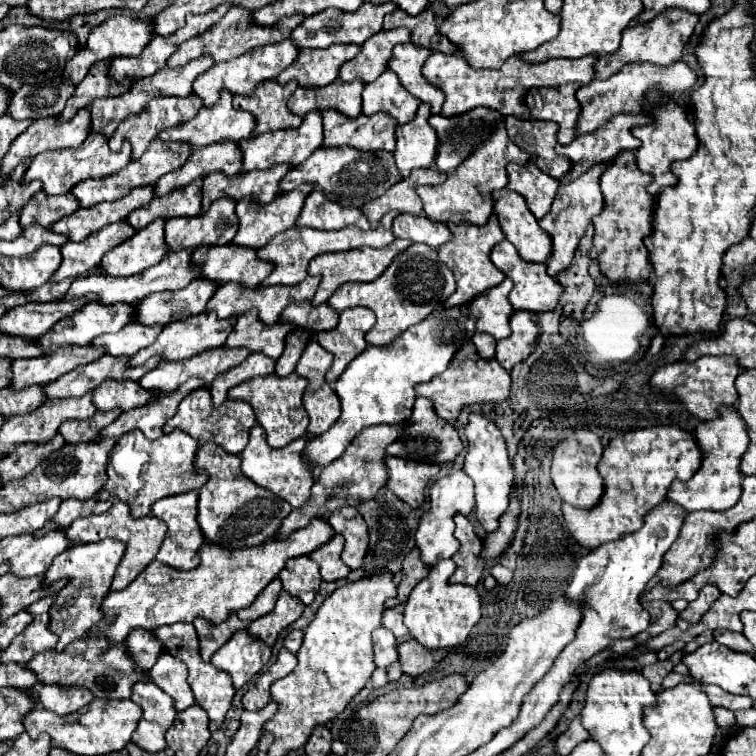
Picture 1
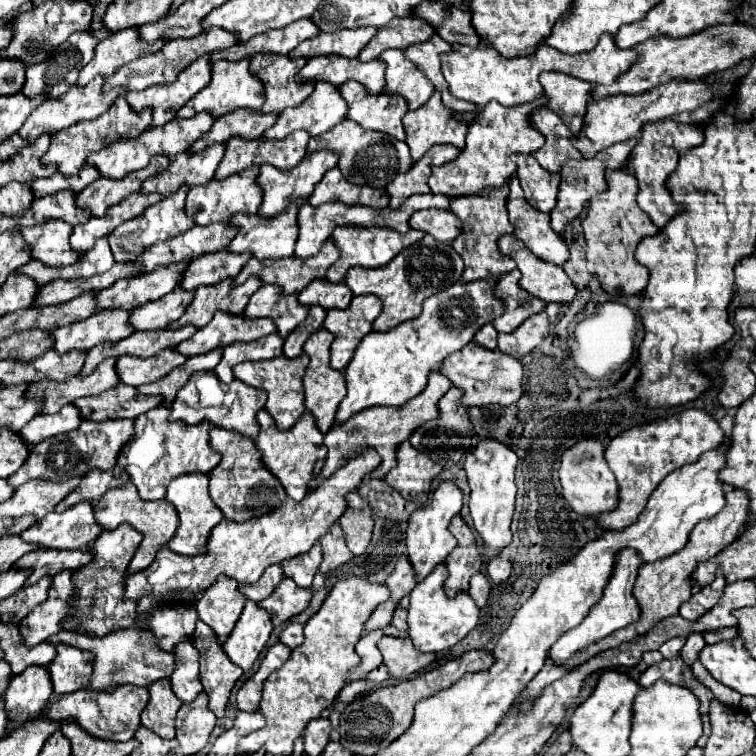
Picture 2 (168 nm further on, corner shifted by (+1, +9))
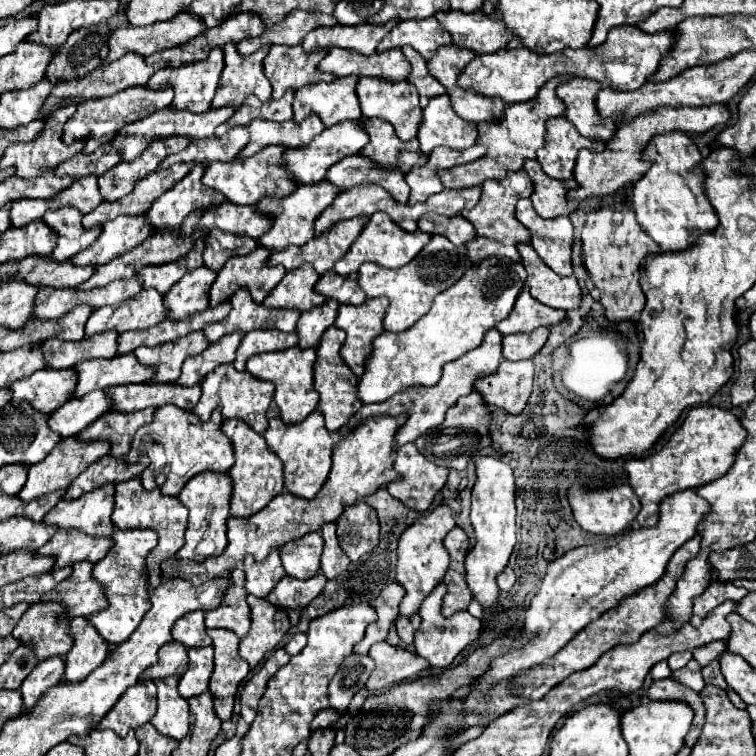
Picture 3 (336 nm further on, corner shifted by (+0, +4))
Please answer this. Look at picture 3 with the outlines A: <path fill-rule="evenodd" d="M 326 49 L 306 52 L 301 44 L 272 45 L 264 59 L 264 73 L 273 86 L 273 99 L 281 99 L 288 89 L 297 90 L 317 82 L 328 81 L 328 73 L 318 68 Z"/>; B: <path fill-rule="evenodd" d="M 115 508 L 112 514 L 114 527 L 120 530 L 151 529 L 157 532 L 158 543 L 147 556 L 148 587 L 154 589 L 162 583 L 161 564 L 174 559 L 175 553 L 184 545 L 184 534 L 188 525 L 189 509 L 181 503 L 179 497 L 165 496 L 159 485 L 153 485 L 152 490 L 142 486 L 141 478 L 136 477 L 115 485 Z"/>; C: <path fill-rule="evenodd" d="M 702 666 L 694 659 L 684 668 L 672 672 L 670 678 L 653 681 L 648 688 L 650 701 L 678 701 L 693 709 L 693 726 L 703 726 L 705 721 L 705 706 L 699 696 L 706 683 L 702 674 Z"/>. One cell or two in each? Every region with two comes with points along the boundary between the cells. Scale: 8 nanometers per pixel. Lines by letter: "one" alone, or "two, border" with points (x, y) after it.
A: one
B: one
C: two, border (671, 677), (678, 683), (682, 683), (698, 693)

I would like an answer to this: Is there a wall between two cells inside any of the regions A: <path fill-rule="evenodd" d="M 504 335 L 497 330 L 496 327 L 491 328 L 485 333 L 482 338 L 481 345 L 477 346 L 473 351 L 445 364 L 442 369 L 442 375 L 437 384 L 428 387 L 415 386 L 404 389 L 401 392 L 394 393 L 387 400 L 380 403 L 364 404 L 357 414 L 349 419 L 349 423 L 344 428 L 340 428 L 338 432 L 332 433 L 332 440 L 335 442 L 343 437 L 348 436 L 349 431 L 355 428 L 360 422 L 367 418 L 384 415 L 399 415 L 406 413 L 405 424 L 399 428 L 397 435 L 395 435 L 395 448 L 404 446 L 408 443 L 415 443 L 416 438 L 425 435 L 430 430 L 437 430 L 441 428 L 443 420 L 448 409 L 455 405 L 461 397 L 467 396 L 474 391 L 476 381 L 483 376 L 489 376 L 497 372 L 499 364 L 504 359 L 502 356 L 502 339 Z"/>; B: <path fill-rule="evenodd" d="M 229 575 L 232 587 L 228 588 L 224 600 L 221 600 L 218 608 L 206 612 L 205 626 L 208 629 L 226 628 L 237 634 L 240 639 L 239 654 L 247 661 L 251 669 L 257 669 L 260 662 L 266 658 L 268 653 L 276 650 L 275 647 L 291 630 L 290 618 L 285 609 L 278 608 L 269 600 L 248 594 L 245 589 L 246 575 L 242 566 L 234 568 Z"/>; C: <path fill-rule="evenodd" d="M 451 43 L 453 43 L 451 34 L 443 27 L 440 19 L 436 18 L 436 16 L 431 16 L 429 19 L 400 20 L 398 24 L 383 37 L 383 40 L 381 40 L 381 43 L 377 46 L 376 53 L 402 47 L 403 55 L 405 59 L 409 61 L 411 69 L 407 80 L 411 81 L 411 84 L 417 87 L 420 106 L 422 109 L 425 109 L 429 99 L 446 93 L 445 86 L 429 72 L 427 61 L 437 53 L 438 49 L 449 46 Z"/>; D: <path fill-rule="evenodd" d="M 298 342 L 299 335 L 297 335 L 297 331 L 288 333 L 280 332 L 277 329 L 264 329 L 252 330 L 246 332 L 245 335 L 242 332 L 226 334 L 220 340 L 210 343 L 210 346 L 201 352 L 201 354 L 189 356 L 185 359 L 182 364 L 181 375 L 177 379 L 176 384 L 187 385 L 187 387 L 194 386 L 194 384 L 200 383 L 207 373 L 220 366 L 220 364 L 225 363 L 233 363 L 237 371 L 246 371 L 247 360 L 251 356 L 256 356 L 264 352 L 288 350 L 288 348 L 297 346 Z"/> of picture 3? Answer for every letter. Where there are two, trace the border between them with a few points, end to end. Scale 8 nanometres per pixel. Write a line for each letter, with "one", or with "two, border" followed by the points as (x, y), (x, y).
A: one
B: two, border (248, 594), (246, 600), (250, 610), (250, 626), (245, 635), (240, 639)
C: two, border (402, 47), (408, 44), (428, 60)
D: two, border (244, 335), (236, 349), (232, 362)

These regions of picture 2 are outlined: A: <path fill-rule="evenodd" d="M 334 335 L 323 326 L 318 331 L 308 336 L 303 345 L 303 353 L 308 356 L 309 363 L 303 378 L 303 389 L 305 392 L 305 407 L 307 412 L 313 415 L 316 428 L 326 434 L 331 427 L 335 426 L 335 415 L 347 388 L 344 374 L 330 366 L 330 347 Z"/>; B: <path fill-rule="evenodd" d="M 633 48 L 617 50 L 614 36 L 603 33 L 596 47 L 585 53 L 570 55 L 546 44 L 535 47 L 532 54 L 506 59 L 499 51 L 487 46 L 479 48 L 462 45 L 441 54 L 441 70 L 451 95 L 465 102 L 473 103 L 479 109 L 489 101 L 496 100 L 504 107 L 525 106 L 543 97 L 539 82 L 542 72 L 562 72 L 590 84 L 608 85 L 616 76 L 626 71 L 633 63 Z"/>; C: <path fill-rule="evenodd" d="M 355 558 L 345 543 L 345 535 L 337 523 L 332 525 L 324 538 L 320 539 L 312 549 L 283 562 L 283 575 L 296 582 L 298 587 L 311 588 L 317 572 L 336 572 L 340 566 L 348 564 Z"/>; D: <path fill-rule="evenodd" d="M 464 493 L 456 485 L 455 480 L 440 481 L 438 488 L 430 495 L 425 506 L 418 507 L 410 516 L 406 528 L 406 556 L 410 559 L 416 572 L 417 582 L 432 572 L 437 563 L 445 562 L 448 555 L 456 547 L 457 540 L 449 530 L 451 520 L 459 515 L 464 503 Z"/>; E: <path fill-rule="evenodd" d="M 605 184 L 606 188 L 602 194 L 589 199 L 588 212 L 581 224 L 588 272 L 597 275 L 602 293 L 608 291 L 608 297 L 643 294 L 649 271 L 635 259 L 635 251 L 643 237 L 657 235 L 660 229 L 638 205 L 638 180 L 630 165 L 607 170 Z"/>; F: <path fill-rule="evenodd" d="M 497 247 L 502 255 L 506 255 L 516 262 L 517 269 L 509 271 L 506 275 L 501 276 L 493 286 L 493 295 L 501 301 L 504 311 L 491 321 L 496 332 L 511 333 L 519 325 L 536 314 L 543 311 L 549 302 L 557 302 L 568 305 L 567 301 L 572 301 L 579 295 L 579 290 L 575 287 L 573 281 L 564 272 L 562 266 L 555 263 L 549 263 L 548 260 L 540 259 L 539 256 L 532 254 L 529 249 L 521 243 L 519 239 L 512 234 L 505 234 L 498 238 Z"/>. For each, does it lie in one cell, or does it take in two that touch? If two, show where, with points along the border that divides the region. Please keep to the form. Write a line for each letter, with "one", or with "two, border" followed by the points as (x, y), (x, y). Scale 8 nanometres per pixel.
A: one
B: one
C: two, border (319, 541), (321, 550), (319, 571)
D: one
E: one
F: two, border (516, 269), (520, 274), (518, 279), (519, 285), (546, 303)

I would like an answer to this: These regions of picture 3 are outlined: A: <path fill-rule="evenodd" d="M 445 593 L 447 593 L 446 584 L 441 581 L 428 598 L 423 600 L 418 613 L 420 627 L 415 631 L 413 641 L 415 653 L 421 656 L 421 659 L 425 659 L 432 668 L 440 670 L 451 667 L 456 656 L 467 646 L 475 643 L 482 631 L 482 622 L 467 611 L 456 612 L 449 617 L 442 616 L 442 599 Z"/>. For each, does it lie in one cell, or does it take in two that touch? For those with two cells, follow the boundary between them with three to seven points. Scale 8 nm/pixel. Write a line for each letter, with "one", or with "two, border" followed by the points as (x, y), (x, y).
A: one

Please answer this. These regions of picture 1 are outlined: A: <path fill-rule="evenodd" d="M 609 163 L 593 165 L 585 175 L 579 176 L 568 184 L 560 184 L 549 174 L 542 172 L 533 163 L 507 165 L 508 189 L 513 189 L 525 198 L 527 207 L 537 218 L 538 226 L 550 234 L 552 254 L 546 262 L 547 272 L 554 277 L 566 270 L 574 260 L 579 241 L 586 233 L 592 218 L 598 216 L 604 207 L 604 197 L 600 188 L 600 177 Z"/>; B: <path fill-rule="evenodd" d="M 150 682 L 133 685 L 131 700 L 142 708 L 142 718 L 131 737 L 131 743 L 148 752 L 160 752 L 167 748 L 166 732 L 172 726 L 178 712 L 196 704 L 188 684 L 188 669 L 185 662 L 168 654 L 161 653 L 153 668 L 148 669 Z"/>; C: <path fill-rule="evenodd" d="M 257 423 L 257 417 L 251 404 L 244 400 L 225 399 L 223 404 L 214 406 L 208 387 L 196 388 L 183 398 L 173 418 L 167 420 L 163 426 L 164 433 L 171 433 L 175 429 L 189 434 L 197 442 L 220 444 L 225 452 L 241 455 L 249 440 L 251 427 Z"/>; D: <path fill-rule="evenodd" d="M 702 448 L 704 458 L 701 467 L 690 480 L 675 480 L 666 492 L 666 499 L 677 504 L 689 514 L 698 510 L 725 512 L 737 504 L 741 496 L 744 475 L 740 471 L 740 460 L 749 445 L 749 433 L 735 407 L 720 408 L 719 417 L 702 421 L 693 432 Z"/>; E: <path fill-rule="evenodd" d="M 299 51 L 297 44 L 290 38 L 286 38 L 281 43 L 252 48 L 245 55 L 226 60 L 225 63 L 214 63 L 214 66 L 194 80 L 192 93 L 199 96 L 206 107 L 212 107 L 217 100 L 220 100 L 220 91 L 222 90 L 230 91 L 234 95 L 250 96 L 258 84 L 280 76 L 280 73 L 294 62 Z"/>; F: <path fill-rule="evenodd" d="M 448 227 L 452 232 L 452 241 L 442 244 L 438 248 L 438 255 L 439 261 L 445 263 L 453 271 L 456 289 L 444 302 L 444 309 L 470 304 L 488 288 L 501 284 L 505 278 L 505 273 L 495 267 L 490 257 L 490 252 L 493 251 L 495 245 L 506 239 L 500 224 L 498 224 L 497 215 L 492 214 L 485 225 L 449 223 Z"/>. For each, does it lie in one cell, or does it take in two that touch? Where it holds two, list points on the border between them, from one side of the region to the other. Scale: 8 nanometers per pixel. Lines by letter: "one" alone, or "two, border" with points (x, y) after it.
A: two, border (560, 184), (556, 189), (550, 209), (538, 221)
B: two, border (150, 681), (173, 700), (173, 706), (178, 711)
C: one
D: one
E: one
F: one

